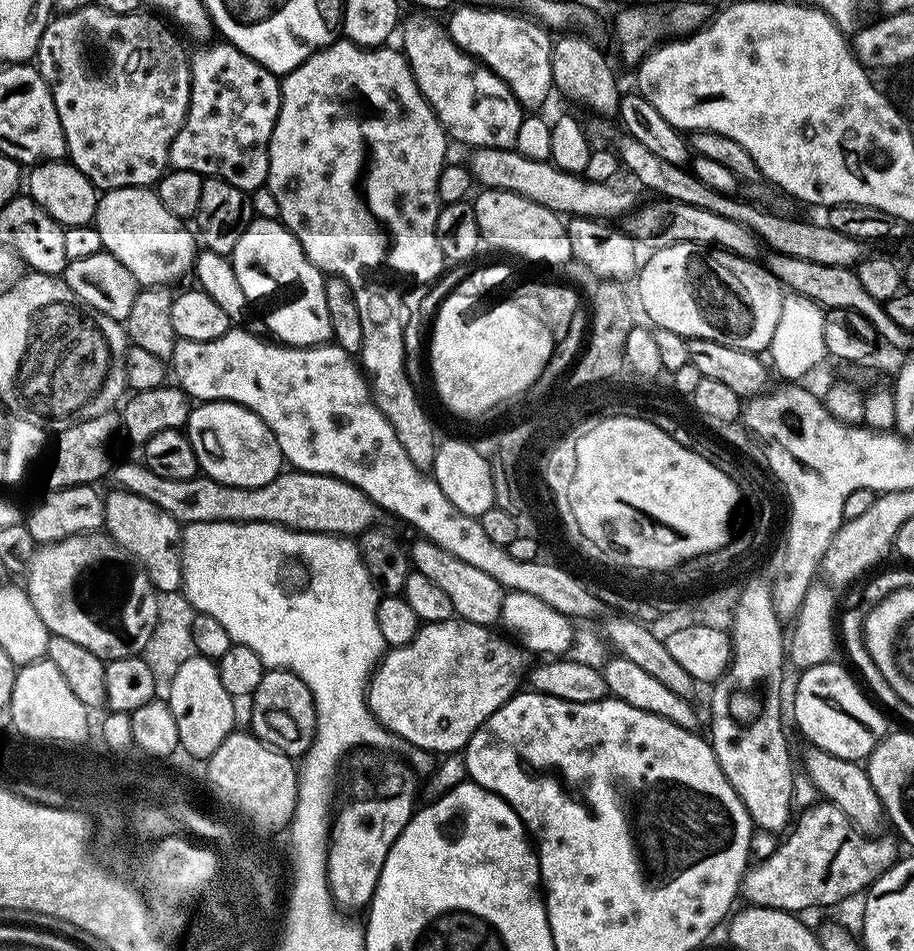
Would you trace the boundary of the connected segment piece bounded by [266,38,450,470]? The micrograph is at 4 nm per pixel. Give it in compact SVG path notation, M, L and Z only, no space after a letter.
M337 38L330 46L320 48L310 58L306 58L302 66L280 80L280 109L268 143L267 191L272 191L272 200L280 211L280 223L296 235L309 262L325 274L341 276L352 287L352 293L358 302L358 314L362 318L362 347L358 360L370 381L372 398L376 401L378 410L382 410L382 414L390 422L390 426L394 426L394 434L398 434L398 442L402 442L402 450L406 450L410 462L414 462L414 466L421 470L435 469L438 439L436 440L436 428L432 425L431 418L424 413L424 408L416 397L416 388L408 377L408 368L404 365L404 296L400 293L400 288L408 288L411 284L431 285L440 280L445 271L446 261L442 246L438 246L436 223L442 207L438 194L438 178L449 159L448 144L450 145L450 137L438 122L432 107L424 101L424 95L418 90L412 67L403 51L396 49L395 52L392 46L361 48L347 38Z

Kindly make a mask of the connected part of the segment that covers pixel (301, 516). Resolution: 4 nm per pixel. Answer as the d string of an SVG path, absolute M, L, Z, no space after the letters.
M128 460L125 464L117 463L110 473L117 489L133 492L166 510L181 525L197 524L198 522L230 522L231 524L281 524L294 532L321 532L323 536L339 536L356 538L377 523L378 509L376 503L358 486L347 484L333 476L323 476L317 472L284 470L274 477L266 486L247 488L246 486L226 486L222 482L212 480L209 476L197 474L194 478L158 478L154 470L147 468L143 462L136 464Z

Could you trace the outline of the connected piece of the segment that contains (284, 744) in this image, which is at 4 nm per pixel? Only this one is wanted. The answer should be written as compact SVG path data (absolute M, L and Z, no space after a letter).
M265 671L262 682L258 682L258 686L251 694L250 703L252 703L250 725L252 735L288 756L303 757L308 747L312 745L316 733L316 707L306 682L302 682L302 678L298 678L293 672Z

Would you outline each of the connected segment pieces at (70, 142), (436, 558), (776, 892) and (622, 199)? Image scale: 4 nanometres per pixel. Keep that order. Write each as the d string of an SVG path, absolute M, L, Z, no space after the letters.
M95 6L77 8L74 12L53 15L36 48L34 64L40 69L42 78L47 82L50 94L54 98L54 106L58 110L58 122L62 122L62 130L68 147L67 159L75 168L82 170L82 174L86 174L86 178L90 178L90 182L98 190L146 188L155 185L169 171L168 151L188 113L188 103L192 93L192 69L189 53L184 53L179 38L163 22L165 23L159 15L149 14L144 10L118 14L118 18L114 18L114 14Z
M416 538L416 541L410 544L410 560L415 571L426 574L426 578L433 579L442 590L446 590L450 602L454 602L456 616L461 620L492 626L501 619L506 589L494 582L490 574L462 562L462 558L454 558L454 554L442 550L434 541L423 538Z
M816 802L805 807L800 813L795 817L790 831L783 837L785 840L780 840L775 845L769 857L745 872L742 881L742 896L743 899L748 899L745 901L749 905L804 914L807 908L812 908L815 904L840 904L847 896L860 891L863 893L871 888L873 882L898 859L894 845L883 844L880 840L874 840L878 838L869 838L865 833L854 830L853 822L832 803Z
M474 148L470 155L472 157L466 160L466 164L477 185L522 194L522 198L530 198L557 214L568 212L569 217L618 218L633 207L631 194L619 192L612 188L616 186L611 183L600 184L594 178L585 178L575 172L564 172L547 160L526 158L521 152L511 148Z

